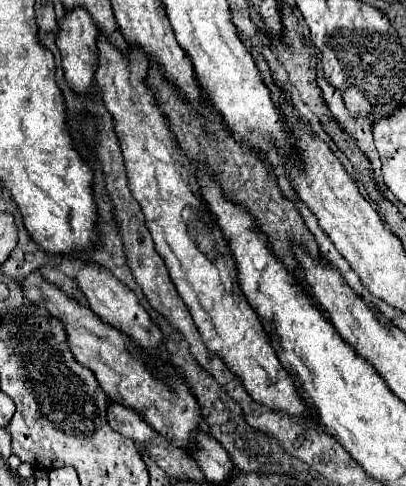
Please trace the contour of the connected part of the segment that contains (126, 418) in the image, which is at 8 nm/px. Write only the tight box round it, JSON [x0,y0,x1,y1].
[108,401,156,441]

